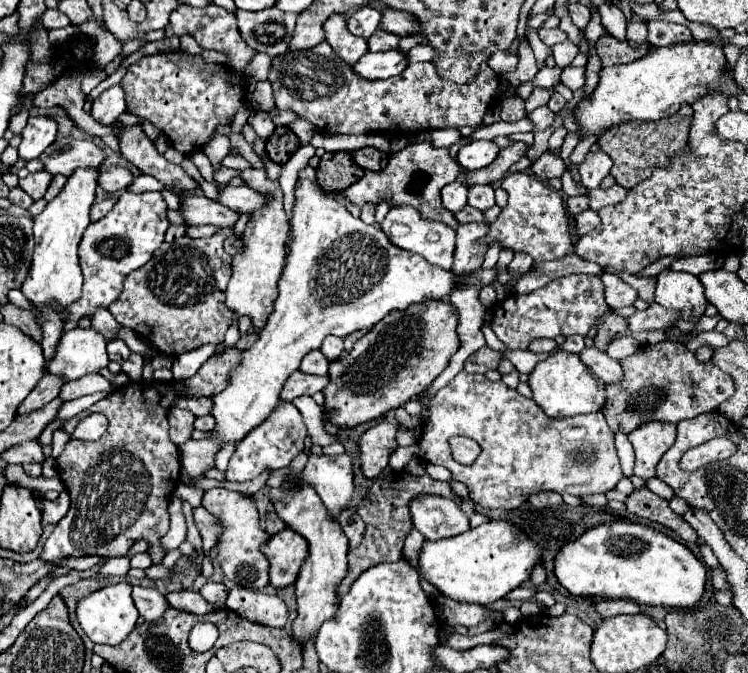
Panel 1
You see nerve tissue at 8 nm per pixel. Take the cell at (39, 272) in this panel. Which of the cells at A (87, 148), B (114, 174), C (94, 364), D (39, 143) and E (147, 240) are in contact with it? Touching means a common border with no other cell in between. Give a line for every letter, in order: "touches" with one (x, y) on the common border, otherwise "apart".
A: touches (81, 167)
B: touches (97, 178)
C: touches (55, 348)
D: apart
E: touches (82, 281)

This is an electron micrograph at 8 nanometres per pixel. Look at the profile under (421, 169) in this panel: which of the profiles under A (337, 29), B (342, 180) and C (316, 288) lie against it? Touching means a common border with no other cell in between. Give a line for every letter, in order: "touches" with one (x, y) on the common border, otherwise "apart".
A: apart
B: touches (346, 188)
C: touches (328, 195)

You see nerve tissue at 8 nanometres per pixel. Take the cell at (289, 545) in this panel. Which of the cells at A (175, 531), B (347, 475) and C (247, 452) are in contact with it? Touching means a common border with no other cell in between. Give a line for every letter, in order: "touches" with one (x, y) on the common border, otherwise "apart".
A: apart
B: apart
C: apart

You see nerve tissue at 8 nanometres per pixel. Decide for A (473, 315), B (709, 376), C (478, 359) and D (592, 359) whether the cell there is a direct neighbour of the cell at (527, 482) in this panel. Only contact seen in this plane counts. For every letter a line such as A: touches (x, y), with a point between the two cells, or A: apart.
A: touches (446, 384)
B: touches (607, 422)
C: touches (473, 373)
D: apart

